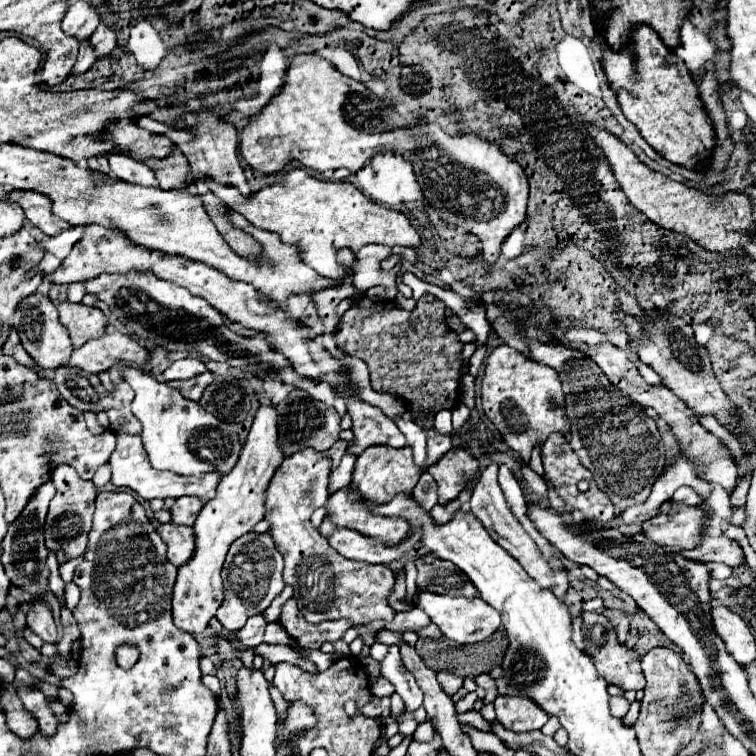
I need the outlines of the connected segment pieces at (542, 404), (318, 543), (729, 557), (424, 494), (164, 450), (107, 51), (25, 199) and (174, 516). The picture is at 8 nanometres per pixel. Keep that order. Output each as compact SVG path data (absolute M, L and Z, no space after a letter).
M499 345L487 357L485 375L481 383L483 411L493 421L503 441L521 455L521 461L529 465L531 451L535 445L543 445L551 433L567 435L571 423L563 411L565 395L561 389L559 373L543 363L531 361L523 353Z
M305 449L285 457L269 483L265 519L271 523L275 547L285 559L283 579L295 587L293 597L299 601L299 609L309 623L339 617L347 617L355 629L359 629L361 623L389 623L395 617L395 611L387 603L395 585L393 571L387 565L343 559L311 525L313 511L327 503L329 471L331 459L313 449Z
M725 535L721 537L703 537L703 541L691 549L691 551L677 551L683 557L699 563L725 563L729 567L741 565L745 555L743 549L739 547L737 541L727 539Z
M423 473L417 487L413 489L413 497L423 509L431 511L437 505L437 483L429 473Z
M121 367L121 373L135 391L131 409L143 425L143 447L155 469L169 469L179 475L203 475L217 471L221 477L233 469L235 461L239 461L243 443L225 421L207 413L199 403L185 399L167 383L159 383L155 375L145 375L137 367Z
M103 23L97 27L97 33L91 37L91 47L95 51L97 59L105 59L111 57L111 53L115 51L117 39L115 39L115 31L105 27Z
M7 189L7 201L17 203L25 211L25 217L45 235L57 235L57 217L51 213L51 201L47 197L31 191Z
M179 497L171 507L171 521L175 525L193 525L203 503L199 497Z

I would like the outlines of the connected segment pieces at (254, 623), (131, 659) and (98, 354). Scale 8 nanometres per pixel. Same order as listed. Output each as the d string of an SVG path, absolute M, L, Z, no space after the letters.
M255 615L247 619L247 625L243 629L239 629L239 633L235 633L235 639L239 641L239 647L243 649L253 649L257 645L263 643L263 631L267 627L267 621L263 619L263 615Z
M123 644L116 649L116 661L125 670L130 669L139 658L139 649L135 645Z
M105 333L101 339L87 341L83 347L73 349L69 367L79 367L85 373L101 373L101 371L109 371L111 367L119 367L119 365L141 365L147 359L149 359L149 351L141 347L133 337L123 335L123 333Z

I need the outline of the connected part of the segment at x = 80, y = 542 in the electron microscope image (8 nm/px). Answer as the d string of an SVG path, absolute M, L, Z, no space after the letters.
M59 465L51 477L57 493L51 499L47 521L45 521L45 545L49 551L63 551L67 559L81 557L87 547L87 533L91 529L91 519L95 511L95 485L91 481L83 481L75 469L69 465Z

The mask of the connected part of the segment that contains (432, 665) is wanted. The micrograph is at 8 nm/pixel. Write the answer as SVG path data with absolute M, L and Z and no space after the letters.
M503 629L493 633L487 641L475 643L475 645L453 645L445 637L443 639L427 639L425 637L425 639L417 641L417 653L429 669L447 671L447 673L453 673L459 677L471 677L471 679L475 679L481 673L489 673L489 669L501 665L505 647L507 647L507 643L505 643L505 631Z

